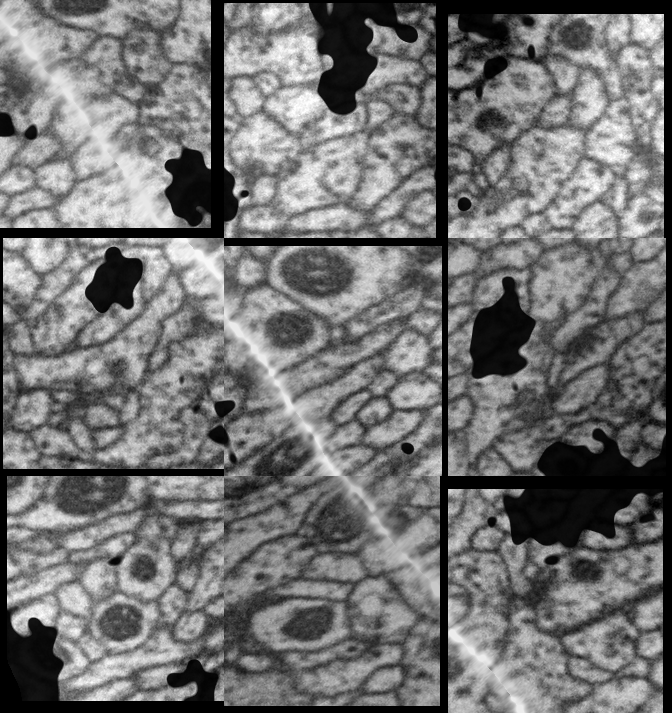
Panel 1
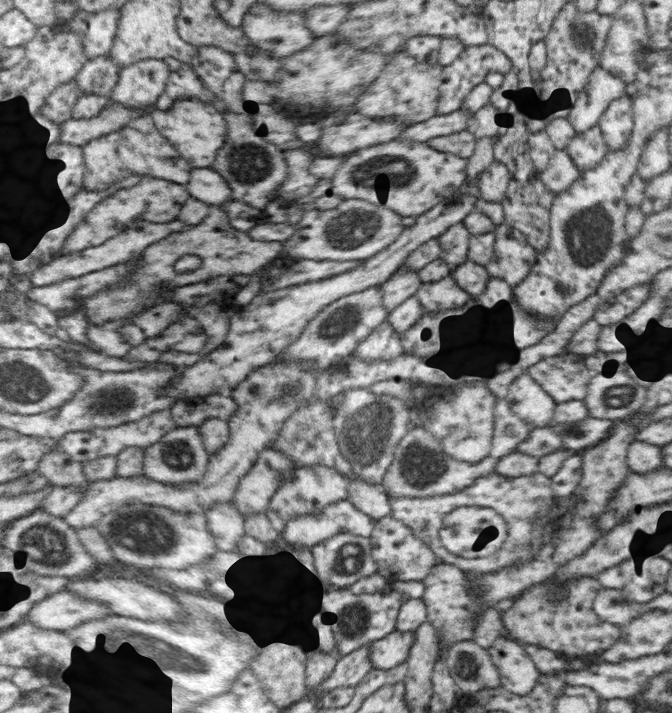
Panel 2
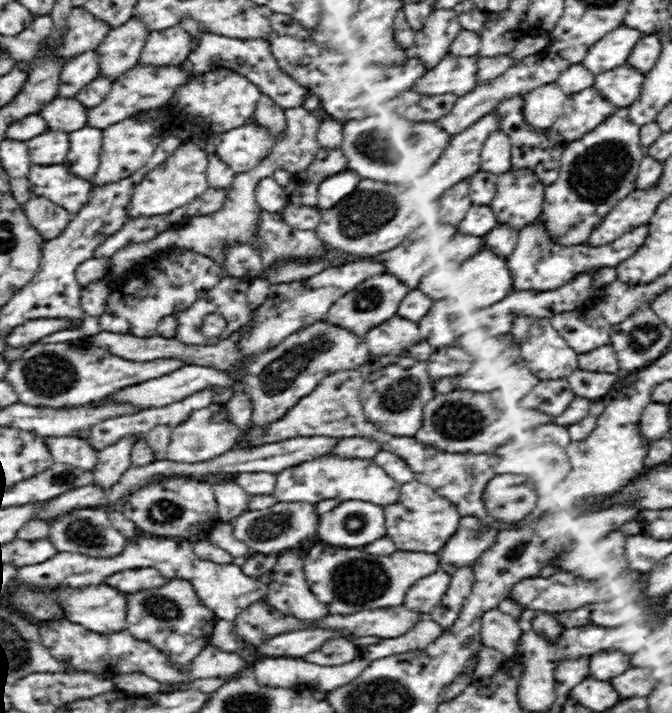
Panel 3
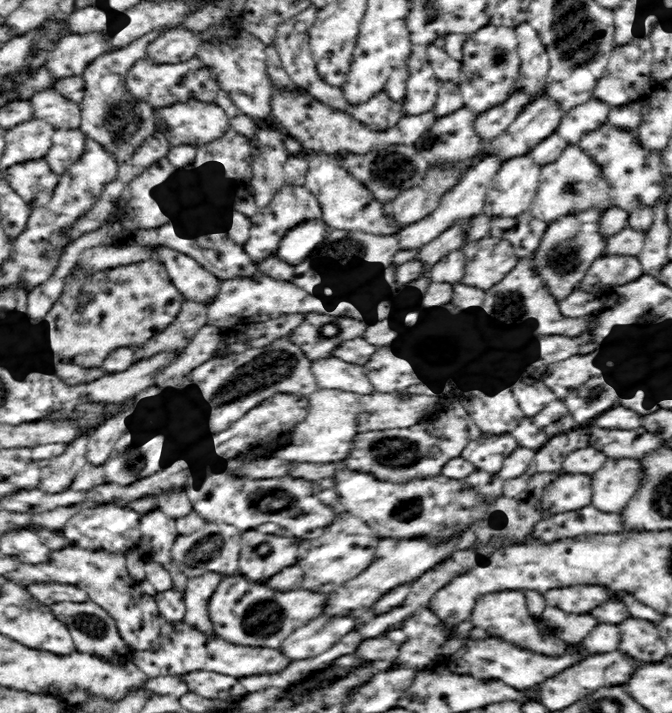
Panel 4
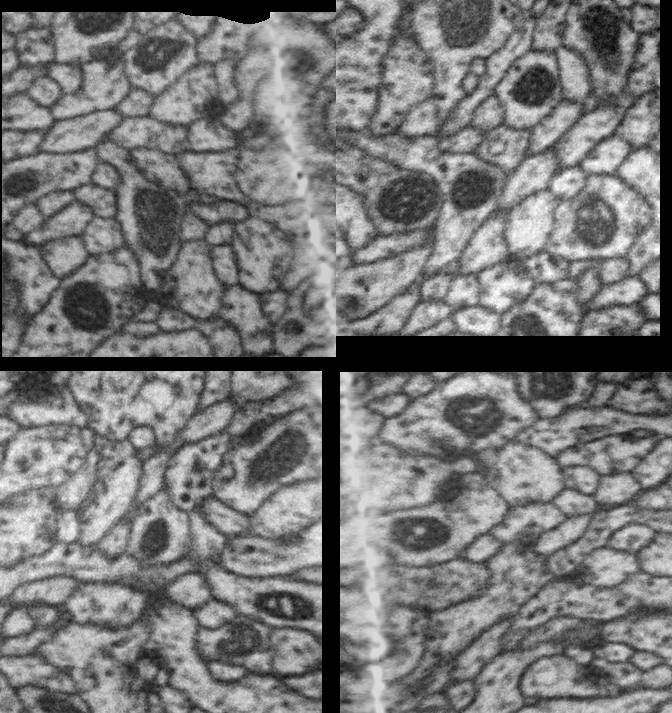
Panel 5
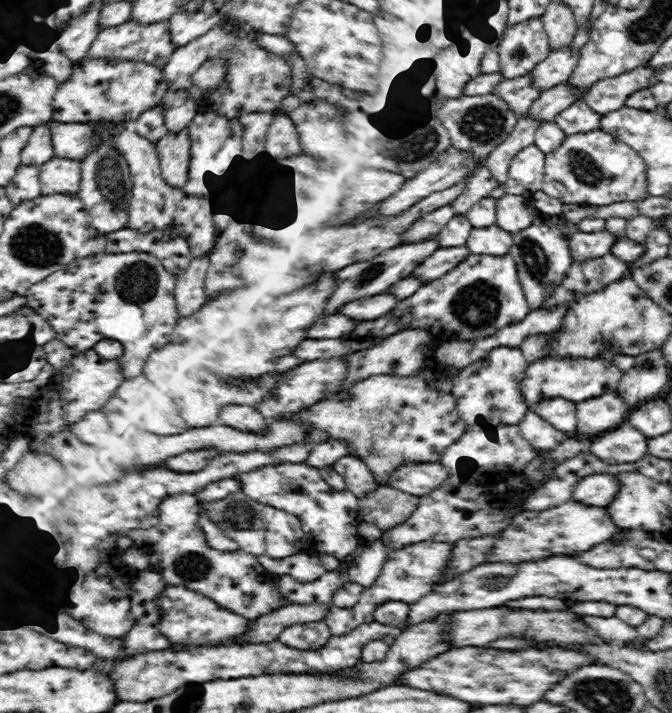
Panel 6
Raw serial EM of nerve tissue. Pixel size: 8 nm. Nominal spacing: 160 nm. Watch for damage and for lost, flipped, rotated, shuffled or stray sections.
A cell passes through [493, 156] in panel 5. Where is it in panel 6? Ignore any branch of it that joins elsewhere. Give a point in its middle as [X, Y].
[520, 93]

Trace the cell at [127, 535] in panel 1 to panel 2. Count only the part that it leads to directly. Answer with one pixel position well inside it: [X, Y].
[84, 446]

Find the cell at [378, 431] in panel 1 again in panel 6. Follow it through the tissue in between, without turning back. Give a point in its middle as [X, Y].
[480, 295]

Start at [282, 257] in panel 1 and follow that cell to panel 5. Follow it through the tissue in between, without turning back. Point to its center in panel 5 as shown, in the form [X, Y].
[336, 200]

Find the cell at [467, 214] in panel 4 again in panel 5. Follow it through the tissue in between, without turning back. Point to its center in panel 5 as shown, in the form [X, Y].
[535, 174]

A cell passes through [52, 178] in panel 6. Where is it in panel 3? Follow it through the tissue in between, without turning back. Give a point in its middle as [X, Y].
[85, 145]

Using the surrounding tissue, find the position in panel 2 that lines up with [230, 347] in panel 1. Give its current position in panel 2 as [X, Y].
[263, 249]

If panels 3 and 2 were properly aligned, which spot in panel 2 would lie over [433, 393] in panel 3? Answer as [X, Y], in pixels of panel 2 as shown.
[401, 424]

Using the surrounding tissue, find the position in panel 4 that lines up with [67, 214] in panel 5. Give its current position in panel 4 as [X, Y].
[38, 128]

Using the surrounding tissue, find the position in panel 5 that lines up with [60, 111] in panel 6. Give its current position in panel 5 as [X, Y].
[108, 177]

